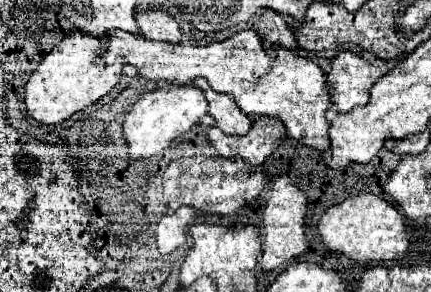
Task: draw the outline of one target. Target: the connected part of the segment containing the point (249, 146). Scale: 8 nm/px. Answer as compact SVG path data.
M256 117L252 129L242 137L230 137L218 127L208 127L206 135L220 157L236 155L246 159L250 165L262 165L286 137L286 127L280 119Z

